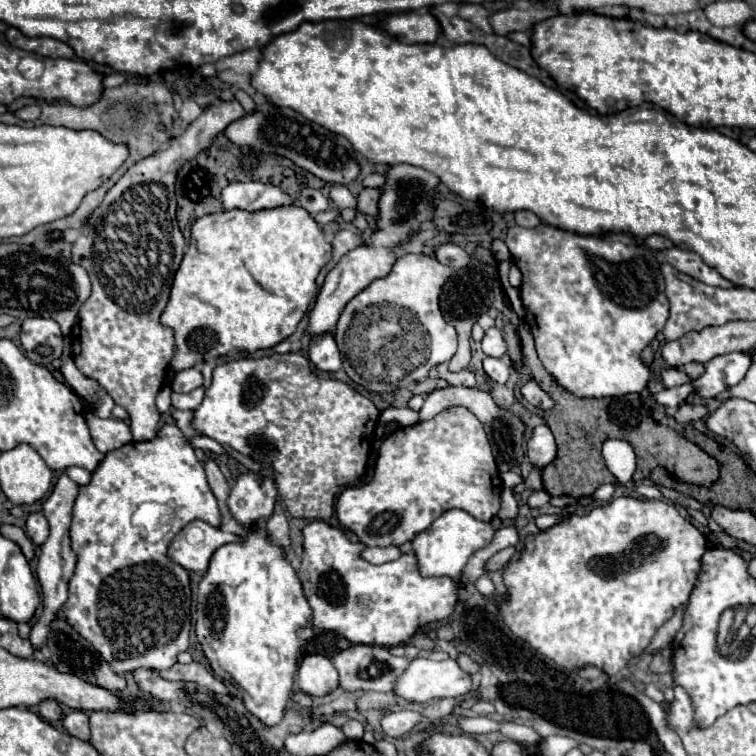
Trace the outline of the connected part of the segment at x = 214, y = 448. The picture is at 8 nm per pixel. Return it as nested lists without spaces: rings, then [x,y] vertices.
[[[195,436],[195,438],[191,440],[191,444],[193,444],[195,448],[203,448],[203,450],[209,450],[209,452],[217,452],[219,456],[227,456],[225,448],[223,448],[221,444],[217,444],[215,440],[207,438],[207,436]]]

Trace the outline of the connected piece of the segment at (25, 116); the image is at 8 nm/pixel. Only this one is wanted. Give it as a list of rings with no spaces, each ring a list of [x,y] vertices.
[[[37,104],[23,106],[23,108],[19,108],[19,110],[15,112],[15,116],[17,116],[19,120],[37,120],[37,118],[39,118],[39,114],[41,114],[41,110],[39,110],[39,106],[37,106]]]

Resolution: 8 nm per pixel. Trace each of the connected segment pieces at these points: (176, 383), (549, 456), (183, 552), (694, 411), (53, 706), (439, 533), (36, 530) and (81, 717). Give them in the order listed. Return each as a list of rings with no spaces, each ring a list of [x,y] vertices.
[[[189,368],[189,370],[181,370],[175,374],[175,378],[171,382],[171,390],[173,392],[191,392],[193,388],[197,388],[201,384],[203,384],[201,372],[197,372],[195,368]]]
[[[537,426],[533,430],[533,436],[527,444],[527,458],[529,462],[543,470],[549,462],[553,462],[557,450],[555,450],[555,438],[547,426]]]
[[[193,520],[171,542],[169,558],[189,572],[205,572],[213,552],[231,542],[241,542],[241,536],[221,532],[203,520]]]
[[[681,404],[675,412],[675,420],[683,422],[683,424],[695,422],[705,416],[707,416],[707,406],[703,406],[703,404]]]
[[[45,700],[39,704],[39,714],[41,714],[41,718],[45,718],[49,722],[59,720],[61,718],[61,706],[55,700]]]
[[[453,508],[449,512],[443,512],[425,532],[419,532],[413,538],[413,550],[419,560],[419,570],[423,576],[451,576],[455,584],[459,584],[459,574],[469,560],[469,556],[487,546],[495,536],[495,530],[489,522],[477,520],[465,510]]]
[[[31,512],[27,518],[27,534],[35,544],[43,544],[49,536],[49,524],[41,512]]]
[[[73,710],[71,714],[67,714],[63,718],[65,730],[79,740],[89,740],[89,724],[87,722],[89,722],[89,716],[81,710]]]

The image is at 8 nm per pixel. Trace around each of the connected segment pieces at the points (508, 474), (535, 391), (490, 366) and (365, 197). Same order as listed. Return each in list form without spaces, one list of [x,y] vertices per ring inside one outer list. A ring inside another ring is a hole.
[[[512,470],[500,473],[499,477],[500,477],[502,485],[506,488],[512,489],[516,485],[523,482],[522,476]]]
[[[533,378],[525,384],[525,398],[529,400],[529,404],[543,408],[543,410],[553,408],[553,404],[555,404],[555,400],[549,396],[549,392],[545,392],[541,388],[541,384],[537,384],[537,380],[533,380]]]
[[[485,358],[483,360],[483,368],[489,374],[491,380],[495,380],[497,384],[505,384],[509,374],[507,374],[507,364],[503,358]]]
[[[363,188],[357,196],[355,210],[365,216],[377,216],[377,198],[379,198],[377,188]]]

